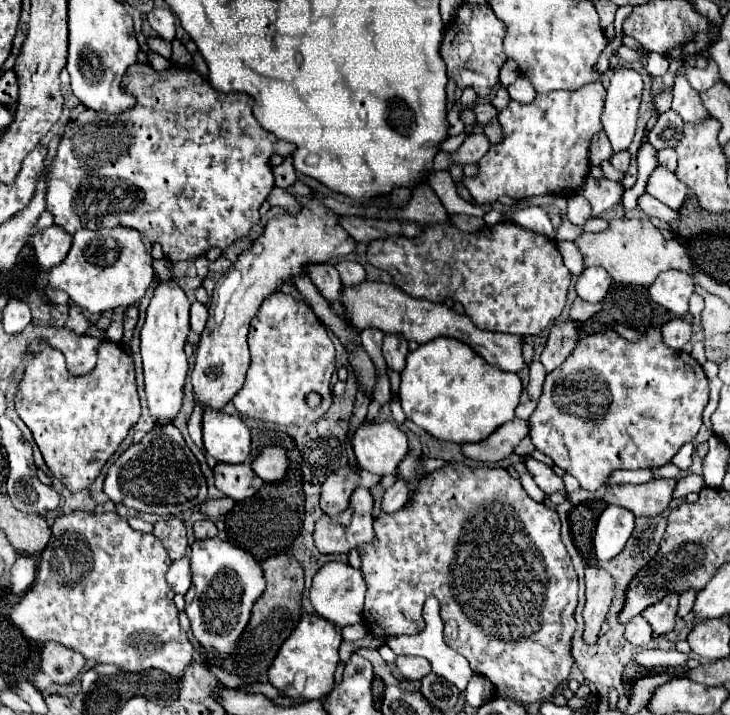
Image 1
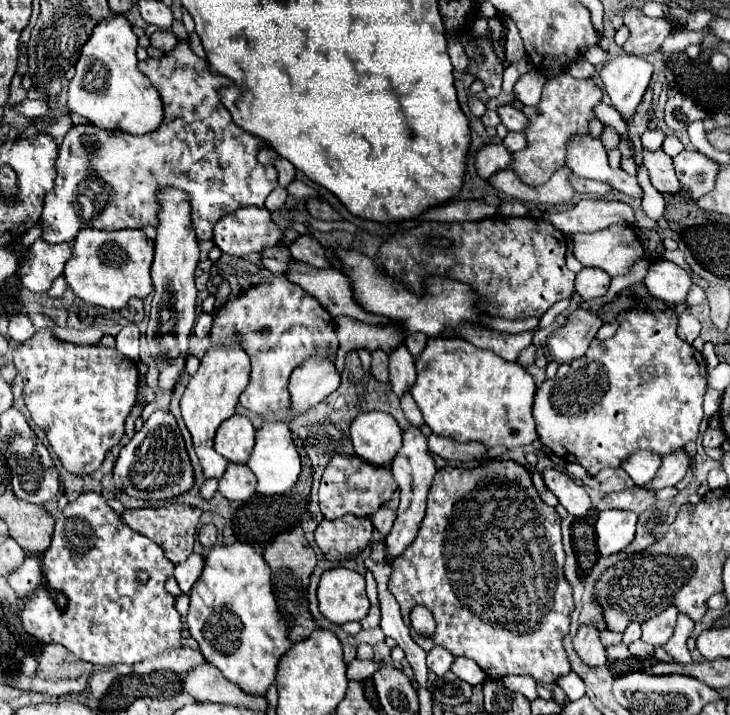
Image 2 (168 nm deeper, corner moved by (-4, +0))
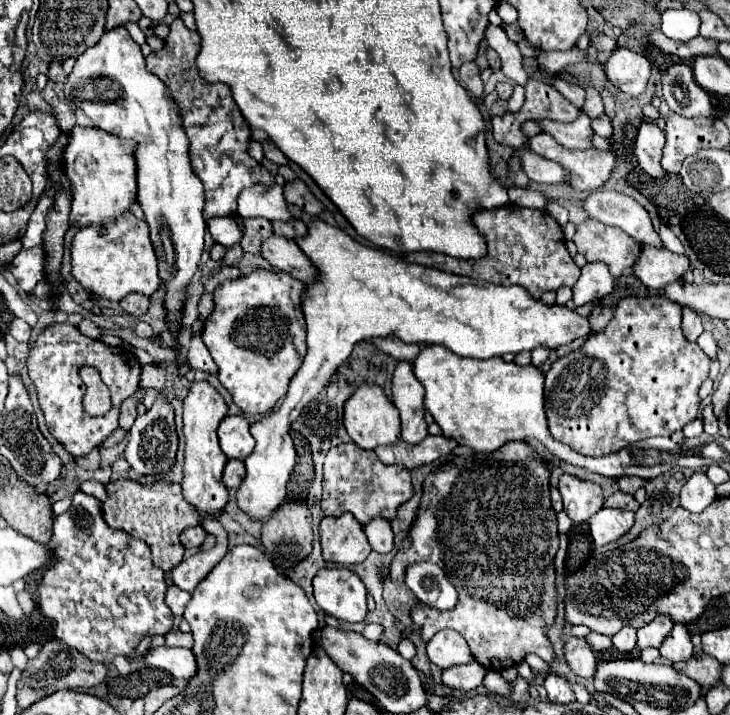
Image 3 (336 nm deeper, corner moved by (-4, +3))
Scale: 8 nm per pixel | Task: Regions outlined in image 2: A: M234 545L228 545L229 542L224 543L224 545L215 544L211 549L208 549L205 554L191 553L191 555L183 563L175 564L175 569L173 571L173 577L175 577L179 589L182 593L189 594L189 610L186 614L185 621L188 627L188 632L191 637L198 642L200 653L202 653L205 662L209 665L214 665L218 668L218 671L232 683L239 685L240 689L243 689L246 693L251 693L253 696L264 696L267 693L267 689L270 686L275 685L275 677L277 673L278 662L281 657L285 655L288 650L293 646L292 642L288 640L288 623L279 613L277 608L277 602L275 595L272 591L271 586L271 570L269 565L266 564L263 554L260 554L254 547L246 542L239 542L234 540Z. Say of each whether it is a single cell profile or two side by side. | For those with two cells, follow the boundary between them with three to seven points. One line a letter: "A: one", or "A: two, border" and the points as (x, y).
A: two, border (204, 554), (203, 568), (189, 593)

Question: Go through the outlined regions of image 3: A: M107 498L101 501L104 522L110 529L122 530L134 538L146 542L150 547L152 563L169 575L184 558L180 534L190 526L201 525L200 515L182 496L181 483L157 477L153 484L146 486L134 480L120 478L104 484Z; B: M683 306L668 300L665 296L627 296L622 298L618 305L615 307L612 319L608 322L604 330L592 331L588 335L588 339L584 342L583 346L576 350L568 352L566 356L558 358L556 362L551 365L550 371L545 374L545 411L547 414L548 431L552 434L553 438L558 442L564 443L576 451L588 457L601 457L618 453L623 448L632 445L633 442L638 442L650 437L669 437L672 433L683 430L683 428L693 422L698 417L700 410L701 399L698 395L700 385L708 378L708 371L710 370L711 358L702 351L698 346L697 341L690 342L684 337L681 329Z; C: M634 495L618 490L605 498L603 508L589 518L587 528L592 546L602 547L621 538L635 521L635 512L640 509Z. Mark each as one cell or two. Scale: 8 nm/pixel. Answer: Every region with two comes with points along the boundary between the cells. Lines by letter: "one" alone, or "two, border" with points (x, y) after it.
A: one
B: one
C: two, border (603, 507), (615, 507), (634, 512)

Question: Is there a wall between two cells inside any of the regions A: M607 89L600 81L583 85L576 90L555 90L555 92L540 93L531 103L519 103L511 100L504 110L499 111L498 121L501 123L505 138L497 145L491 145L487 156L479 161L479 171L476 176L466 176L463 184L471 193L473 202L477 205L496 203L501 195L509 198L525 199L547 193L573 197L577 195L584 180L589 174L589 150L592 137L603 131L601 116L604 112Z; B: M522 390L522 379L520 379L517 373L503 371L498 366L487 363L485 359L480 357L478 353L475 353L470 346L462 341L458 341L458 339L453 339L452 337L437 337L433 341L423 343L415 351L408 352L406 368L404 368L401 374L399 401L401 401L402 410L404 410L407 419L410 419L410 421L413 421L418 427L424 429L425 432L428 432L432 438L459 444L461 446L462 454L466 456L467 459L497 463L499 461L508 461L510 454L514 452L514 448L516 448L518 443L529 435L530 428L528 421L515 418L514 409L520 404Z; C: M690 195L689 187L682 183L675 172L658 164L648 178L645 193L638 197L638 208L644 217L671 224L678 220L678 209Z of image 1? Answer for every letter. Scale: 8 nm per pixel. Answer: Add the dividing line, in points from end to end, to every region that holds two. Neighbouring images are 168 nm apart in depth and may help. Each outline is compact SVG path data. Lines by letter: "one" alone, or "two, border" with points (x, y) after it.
A: one
B: two, border (514, 418), (496, 428), (485, 438), (466, 442), (461, 446)
C: two, border (645, 192), (661, 201), (677, 212)

